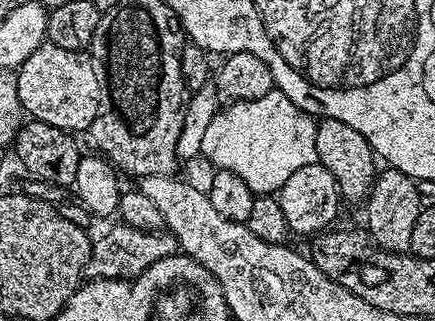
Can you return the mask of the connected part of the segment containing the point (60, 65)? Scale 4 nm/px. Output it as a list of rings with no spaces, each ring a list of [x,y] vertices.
[[[50,43],[37,47],[17,69],[17,95],[22,112],[28,118],[61,127],[72,135],[78,134],[78,129],[90,130],[105,101],[105,85],[100,70],[99,73],[95,70],[87,55]]]

